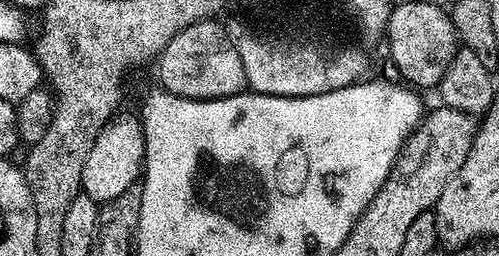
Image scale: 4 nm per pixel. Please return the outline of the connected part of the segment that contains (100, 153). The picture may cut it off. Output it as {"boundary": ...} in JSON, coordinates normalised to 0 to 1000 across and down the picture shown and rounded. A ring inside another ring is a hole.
{"boundary":[[[236,441],[190,531],[182,594],[174,594],[174,641],[166,641],[162,734],[168,758],[182,766],[198,797],[230,781],[261,754],[267,707],[281,699],[291,641],[291,520],[281,457],[273,441]]]}

